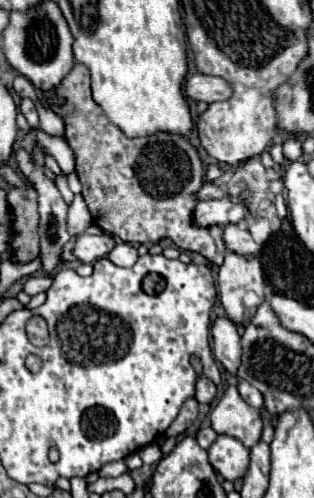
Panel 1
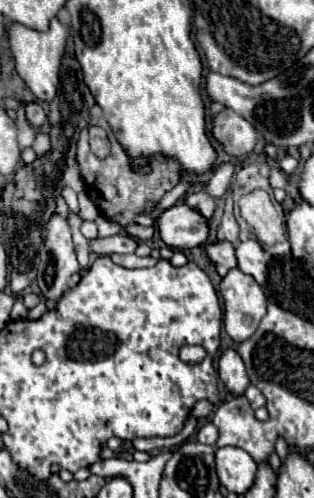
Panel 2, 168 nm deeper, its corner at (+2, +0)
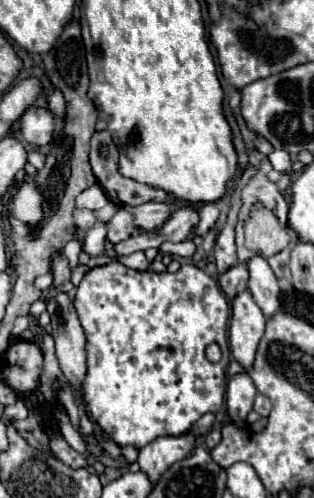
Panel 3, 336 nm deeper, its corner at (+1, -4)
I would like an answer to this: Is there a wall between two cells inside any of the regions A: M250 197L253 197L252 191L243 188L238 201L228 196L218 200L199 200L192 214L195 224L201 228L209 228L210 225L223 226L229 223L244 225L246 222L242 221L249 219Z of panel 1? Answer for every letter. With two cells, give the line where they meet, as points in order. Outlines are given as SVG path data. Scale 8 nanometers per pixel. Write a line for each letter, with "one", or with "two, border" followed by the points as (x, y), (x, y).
A: one

